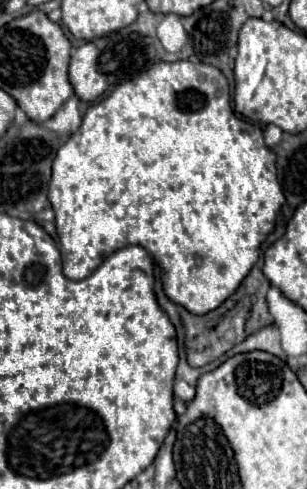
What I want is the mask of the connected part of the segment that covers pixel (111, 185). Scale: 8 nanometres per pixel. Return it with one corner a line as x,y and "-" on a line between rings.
159,61
139,73
135,79
129,79
121,85
117,85
111,95
93,107
87,109
81,127
75,131
75,135
69,137
69,141
57,151
57,157
53,161
53,177
49,183
49,201
55,211
55,223
59,233
59,249
63,259
63,275
69,279
85,279
91,275
105,257
109,257
113,251
125,247
125,239
129,245
141,245
147,249
153,259
163,269
163,287
167,297
173,303
183,305
187,311
195,315
203,315
207,311
217,309
243,281
243,277
251,271
255,261
259,259
259,245
265,241
265,237
275,227
275,215
285,203
281,185
277,181
277,169
275,169
275,153
265,147
263,135
259,127
253,127
241,119
237,119
231,111
231,93
225,81
225,75
215,69
215,77
205,75
205,69
201,65
195,65
191,61

